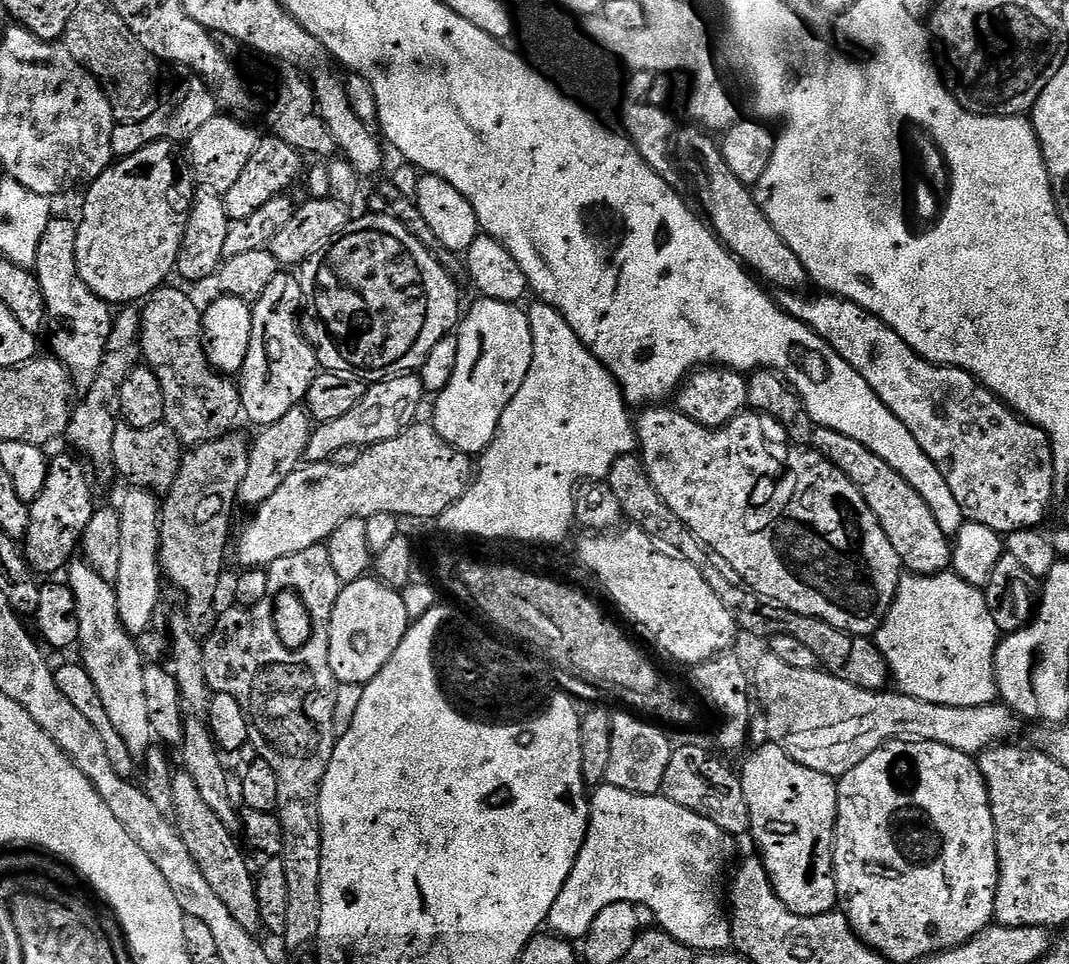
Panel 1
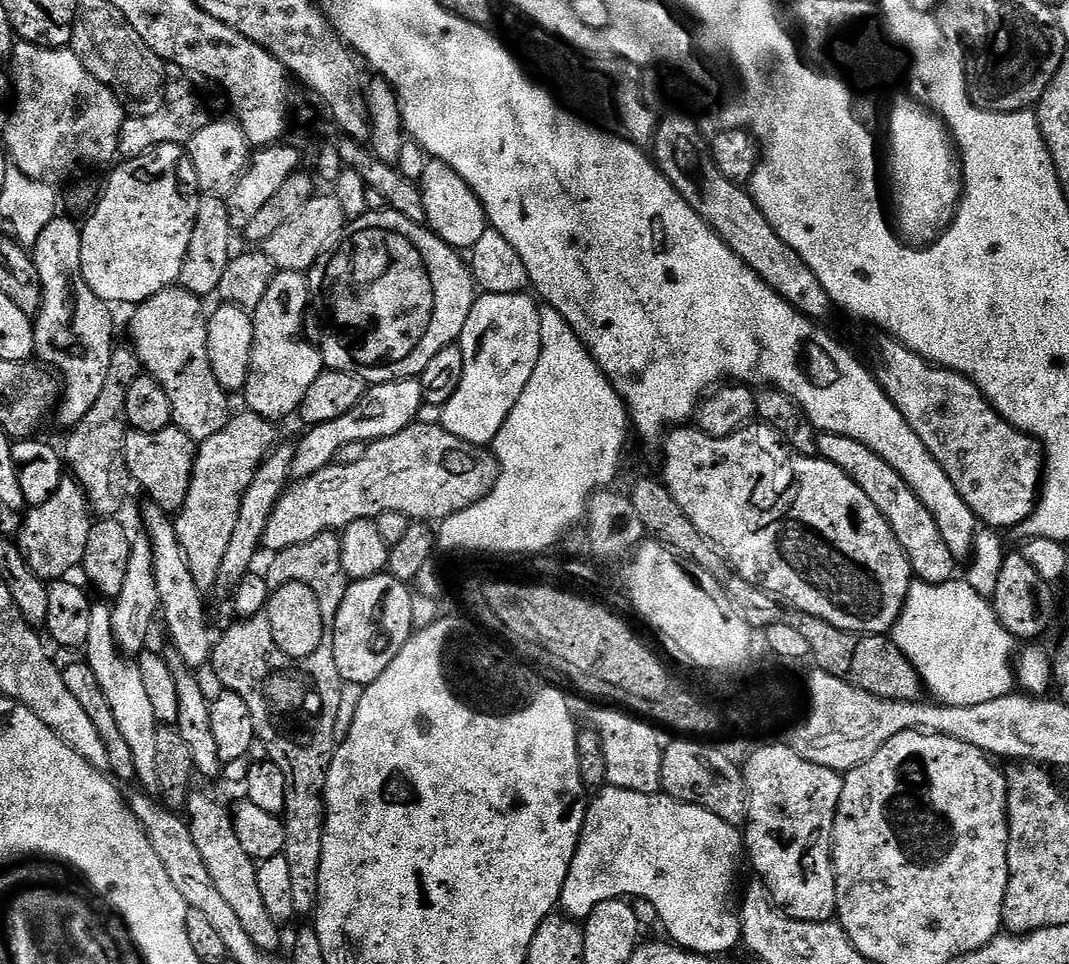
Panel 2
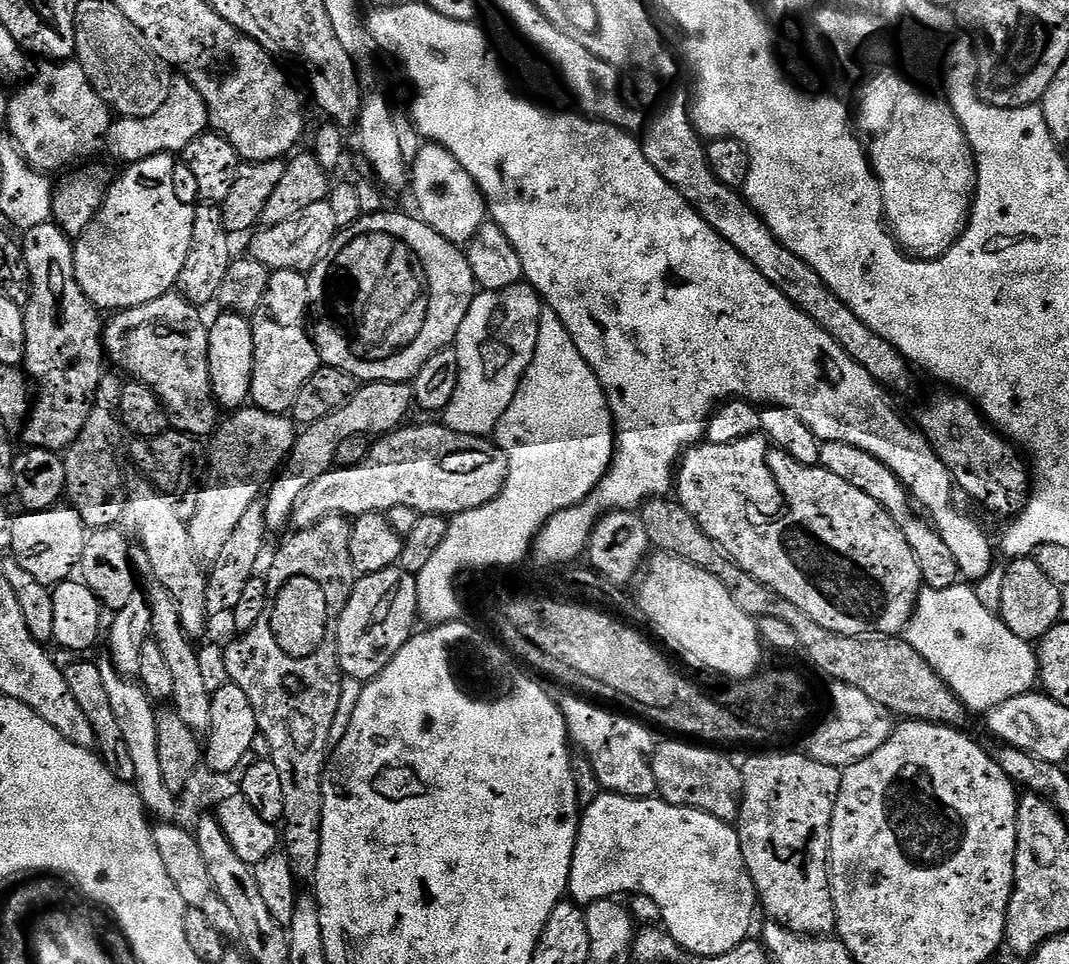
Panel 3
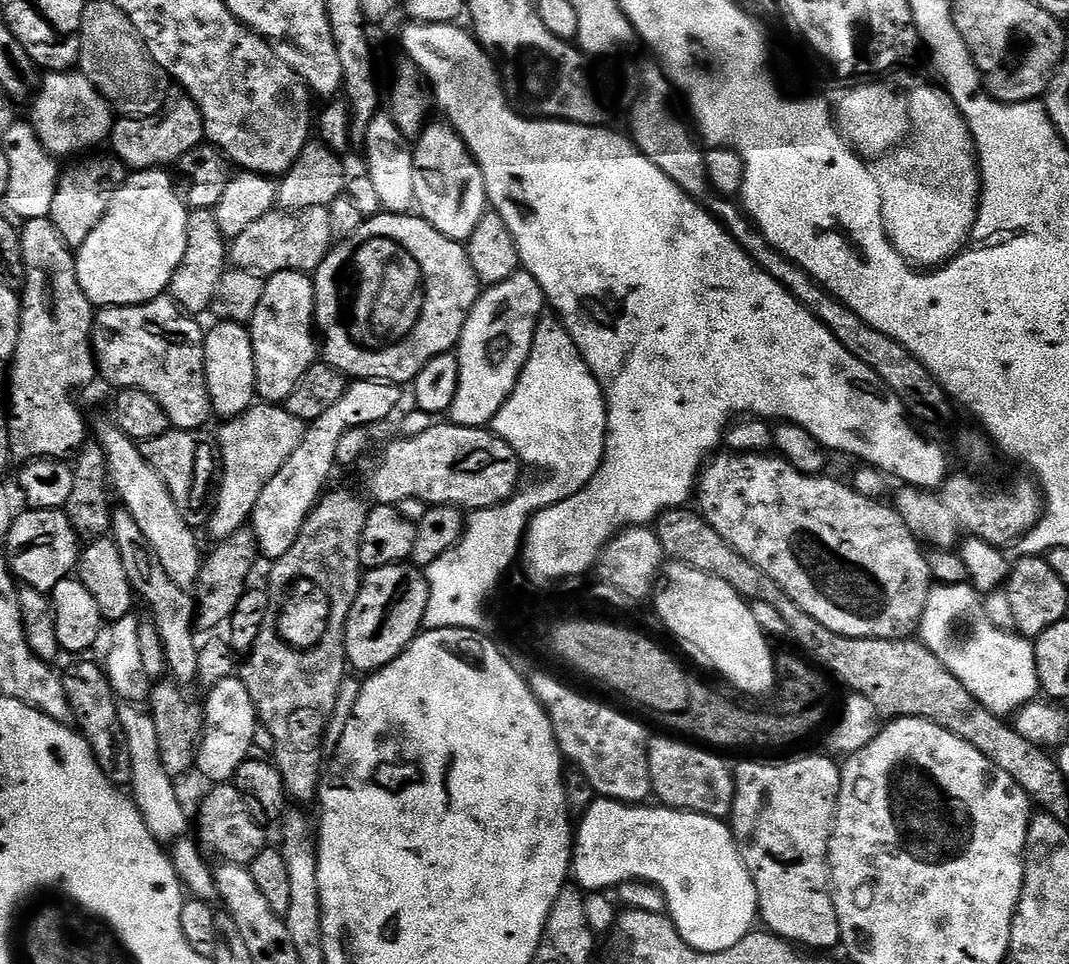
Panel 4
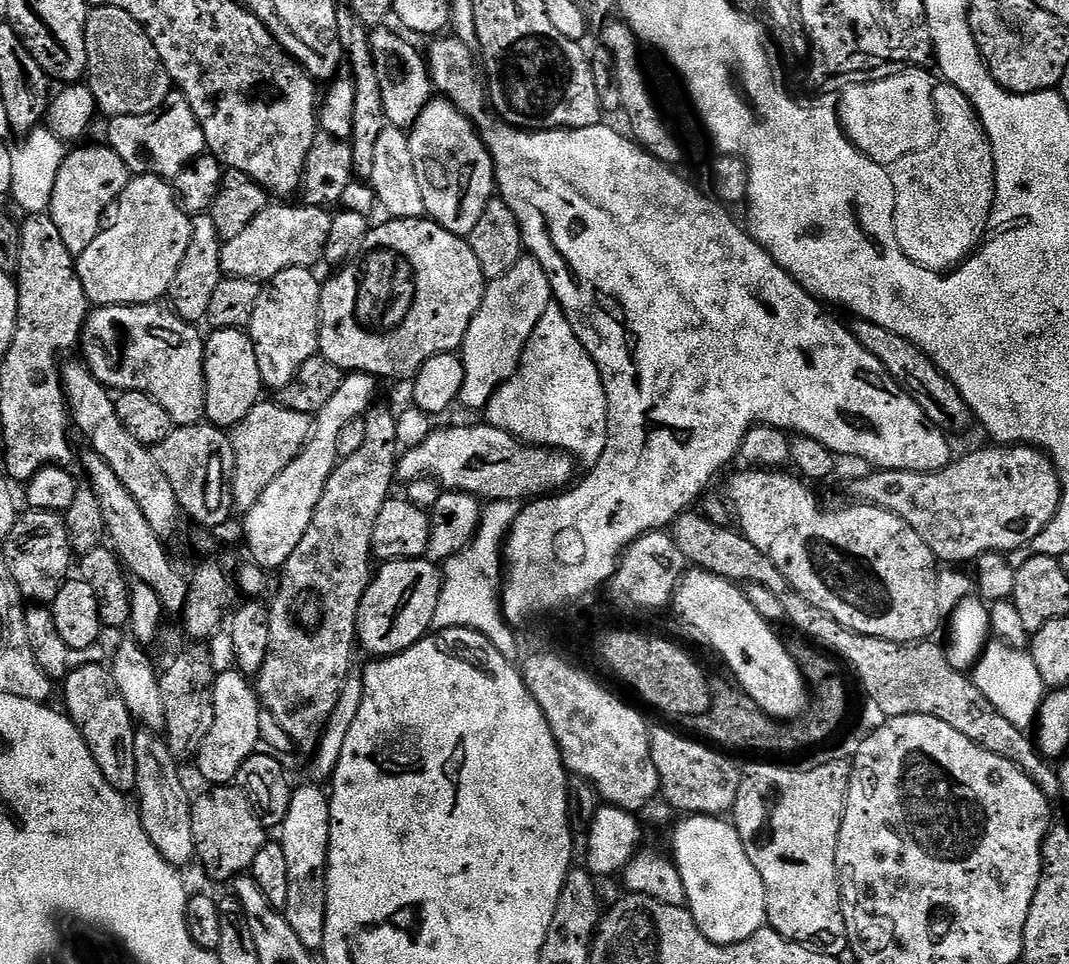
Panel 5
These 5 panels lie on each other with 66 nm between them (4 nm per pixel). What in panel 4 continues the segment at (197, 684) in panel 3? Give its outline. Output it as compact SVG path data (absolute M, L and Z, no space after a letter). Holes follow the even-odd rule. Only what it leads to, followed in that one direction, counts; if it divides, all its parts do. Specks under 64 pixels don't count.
M120 506L112 514L112 531L110 538L118 546L122 554L122 563L126 566L126 578L130 578L133 593L146 600L152 610L150 620L156 625L161 636L162 646L165 648L167 671L180 686L196 684L199 674L199 656L197 633L194 631L198 604L192 600L185 589L180 588L171 580L169 574L157 563L155 554L146 540L138 523L134 520L128 509ZM192 628L193 632L192 633ZM196 635L196 636L195 636ZM172 672L172 673L171 673Z

